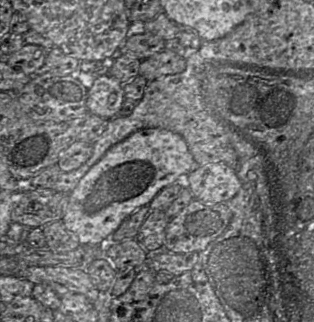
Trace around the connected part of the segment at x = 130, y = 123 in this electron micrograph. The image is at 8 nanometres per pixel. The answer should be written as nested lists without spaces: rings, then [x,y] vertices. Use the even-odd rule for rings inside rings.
[[[200,48],[189,52],[185,58],[186,67],[183,72],[161,76],[149,81],[142,99],[136,103],[132,113],[128,116],[116,116],[108,120],[105,131],[92,143],[91,157],[79,168],[70,172],[61,172],[52,189],[69,194],[108,149],[134,132],[148,128],[162,128],[180,135],[186,142],[197,166],[223,162],[236,170],[238,159],[229,141],[229,130],[217,120],[207,106],[202,94],[202,72],[205,66],[220,63],[206,62],[202,57],[208,56]]]

